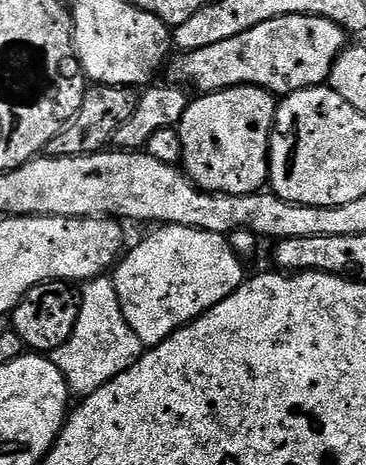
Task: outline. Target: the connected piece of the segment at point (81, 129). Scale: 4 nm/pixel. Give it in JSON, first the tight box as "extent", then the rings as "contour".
{"extent":[46,84,140,157],"contour":[[[89,84],[84,90],[82,107],[63,127],[54,139],[50,139],[46,153],[50,157],[81,157],[91,153],[99,153],[109,148],[112,136],[127,123],[138,108],[140,93],[127,85]]]}

